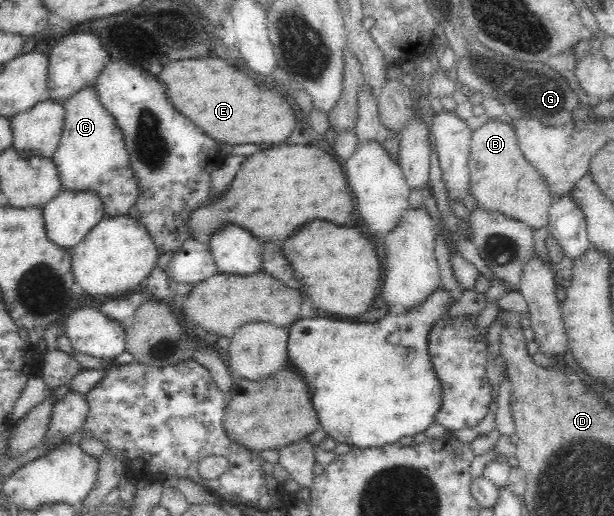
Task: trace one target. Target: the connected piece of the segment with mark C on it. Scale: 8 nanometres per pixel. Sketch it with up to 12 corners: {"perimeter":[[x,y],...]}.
{"perimeter":[[95,86],[63,103],[52,160],[64,191],[108,216],[141,195],[124,134]]}

